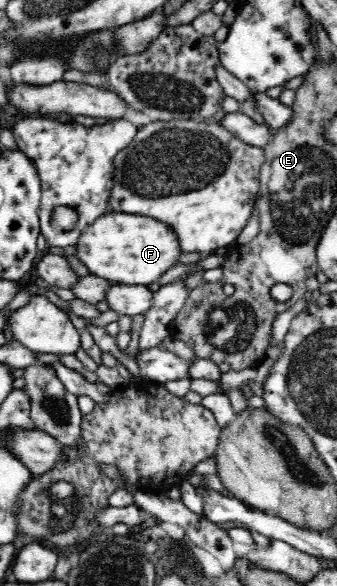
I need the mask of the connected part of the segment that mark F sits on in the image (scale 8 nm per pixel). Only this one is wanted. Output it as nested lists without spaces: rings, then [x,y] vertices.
[[[106,213],[83,230],[75,244],[77,258],[91,275],[111,281],[113,285],[147,285],[157,282],[181,256],[177,233],[155,218],[126,213]]]

